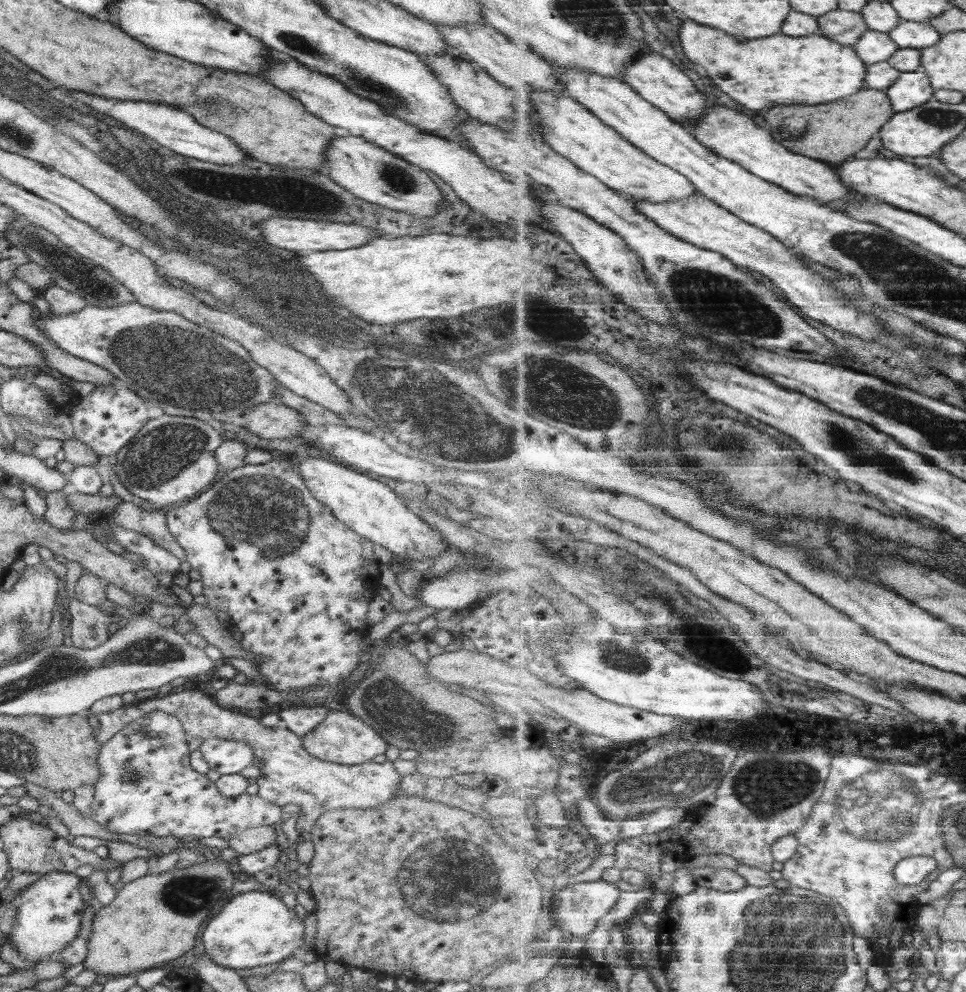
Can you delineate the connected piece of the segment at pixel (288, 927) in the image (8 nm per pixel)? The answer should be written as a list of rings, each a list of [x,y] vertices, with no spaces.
[[[246,892],[240,896],[234,896],[222,912],[208,922],[202,934],[205,954],[216,964],[231,969],[254,968],[254,966],[266,966],[276,964],[288,958],[296,948],[304,944],[304,923],[293,909],[288,908],[281,900],[281,896],[266,892]]]

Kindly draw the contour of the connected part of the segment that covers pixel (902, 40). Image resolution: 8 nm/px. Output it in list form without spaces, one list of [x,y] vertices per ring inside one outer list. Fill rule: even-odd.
[[[903,20],[901,25],[890,32],[890,36],[901,46],[908,49],[924,49],[938,45],[944,34],[927,21]]]

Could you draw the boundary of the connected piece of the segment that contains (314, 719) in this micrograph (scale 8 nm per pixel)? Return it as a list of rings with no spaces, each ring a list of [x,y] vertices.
[[[300,704],[297,708],[283,709],[279,712],[279,716],[286,722],[288,730],[303,737],[318,726],[329,711],[328,708],[324,708],[324,704]]]

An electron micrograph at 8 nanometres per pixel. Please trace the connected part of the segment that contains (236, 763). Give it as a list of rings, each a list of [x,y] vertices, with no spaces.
[[[212,737],[198,748],[210,770],[220,775],[239,774],[255,760],[254,748],[248,741]]]

